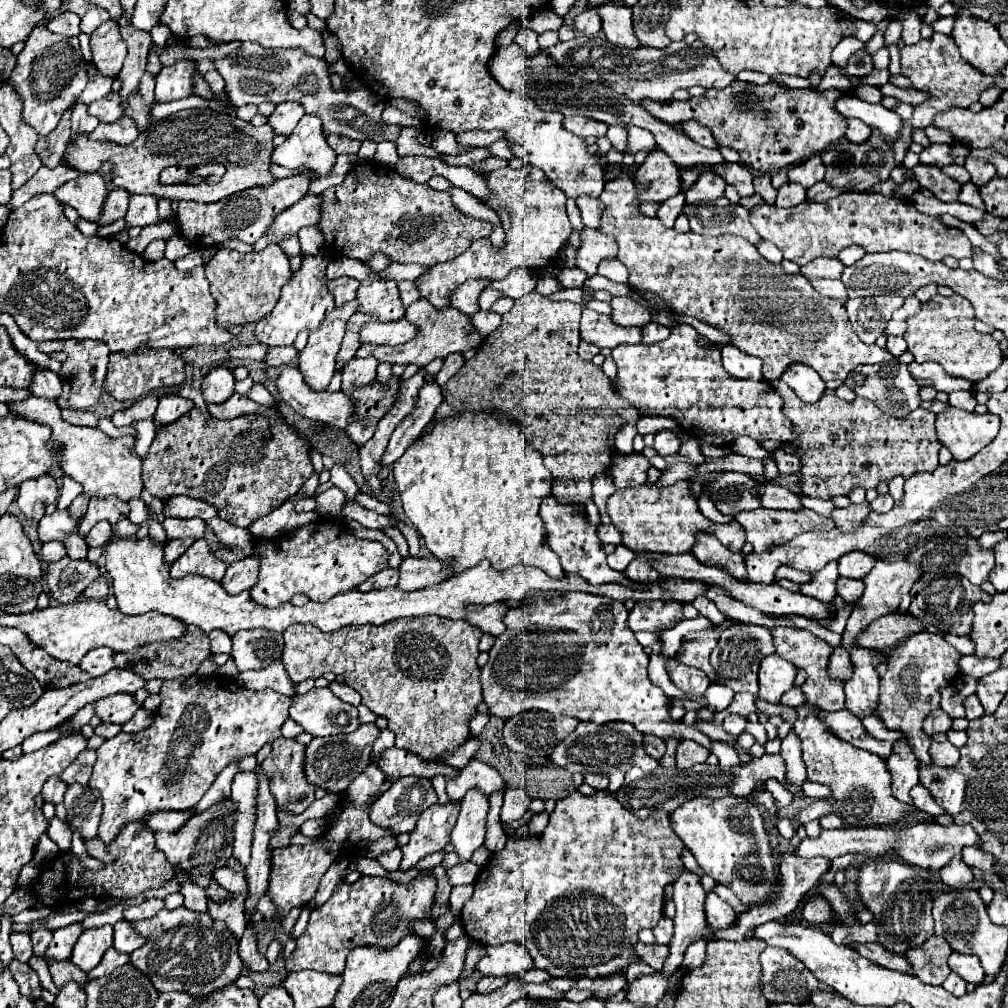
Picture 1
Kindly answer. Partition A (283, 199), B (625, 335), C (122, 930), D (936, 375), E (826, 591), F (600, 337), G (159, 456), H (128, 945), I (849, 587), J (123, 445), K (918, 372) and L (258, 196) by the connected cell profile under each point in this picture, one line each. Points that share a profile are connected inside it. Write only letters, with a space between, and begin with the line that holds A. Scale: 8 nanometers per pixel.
A L
B F
C H
D K
E
G
I
J

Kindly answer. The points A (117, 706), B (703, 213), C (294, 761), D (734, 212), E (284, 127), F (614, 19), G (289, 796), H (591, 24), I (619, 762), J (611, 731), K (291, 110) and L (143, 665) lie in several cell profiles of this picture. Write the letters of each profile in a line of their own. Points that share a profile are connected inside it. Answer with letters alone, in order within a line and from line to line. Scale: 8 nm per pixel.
A
B D
C G
E K
F
H
I J
L

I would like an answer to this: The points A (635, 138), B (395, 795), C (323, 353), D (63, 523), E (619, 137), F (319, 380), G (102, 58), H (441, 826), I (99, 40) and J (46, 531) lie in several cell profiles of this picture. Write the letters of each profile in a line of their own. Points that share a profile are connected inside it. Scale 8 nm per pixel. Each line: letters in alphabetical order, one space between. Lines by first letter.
A
B
C F
D J
E
G I
H

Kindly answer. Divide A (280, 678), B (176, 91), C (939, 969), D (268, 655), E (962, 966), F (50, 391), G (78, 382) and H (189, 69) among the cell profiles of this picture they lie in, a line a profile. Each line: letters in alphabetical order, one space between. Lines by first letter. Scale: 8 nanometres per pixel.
A
B H
C
D
E
F
G

